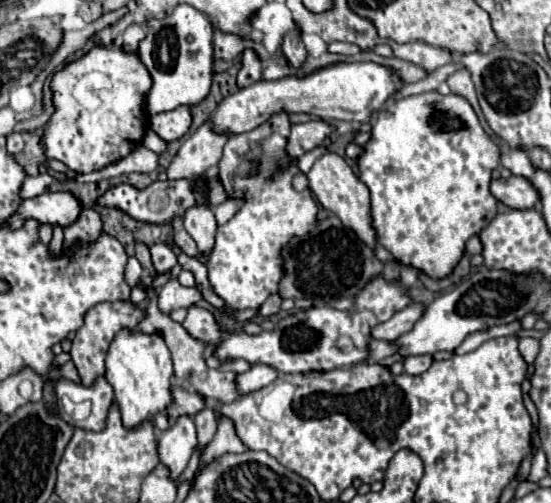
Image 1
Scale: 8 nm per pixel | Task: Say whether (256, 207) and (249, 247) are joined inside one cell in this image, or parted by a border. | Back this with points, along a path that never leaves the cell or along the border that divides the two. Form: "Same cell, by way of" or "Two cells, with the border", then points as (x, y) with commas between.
Same cell, by way of (246, 210), (254, 228), (255, 241)

